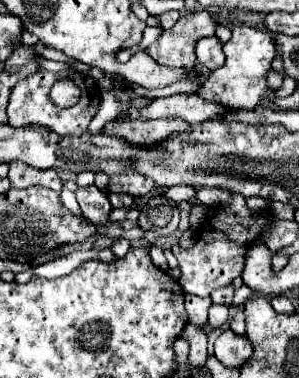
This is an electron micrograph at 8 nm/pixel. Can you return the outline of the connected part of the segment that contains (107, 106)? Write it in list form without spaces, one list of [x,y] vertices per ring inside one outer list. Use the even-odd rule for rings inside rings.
[[[117,82],[113,90],[109,90],[109,92],[103,92],[103,94],[101,94],[99,114],[91,120],[91,124],[89,124],[89,128],[87,128],[87,132],[89,132],[89,134],[97,134],[97,132],[107,124],[107,122],[111,122],[111,120],[119,114],[119,106],[117,106],[117,102],[115,102],[115,98],[113,98],[115,90],[119,90],[119,88],[123,88],[123,84],[121,84],[121,82]]]

